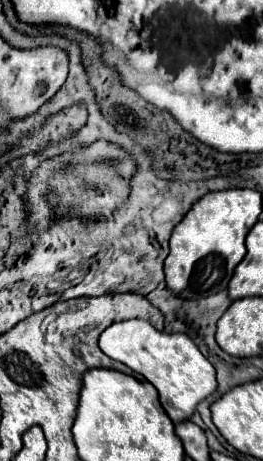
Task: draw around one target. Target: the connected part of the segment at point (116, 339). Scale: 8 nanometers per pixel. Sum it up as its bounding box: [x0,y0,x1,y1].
[99,319,217,423]

